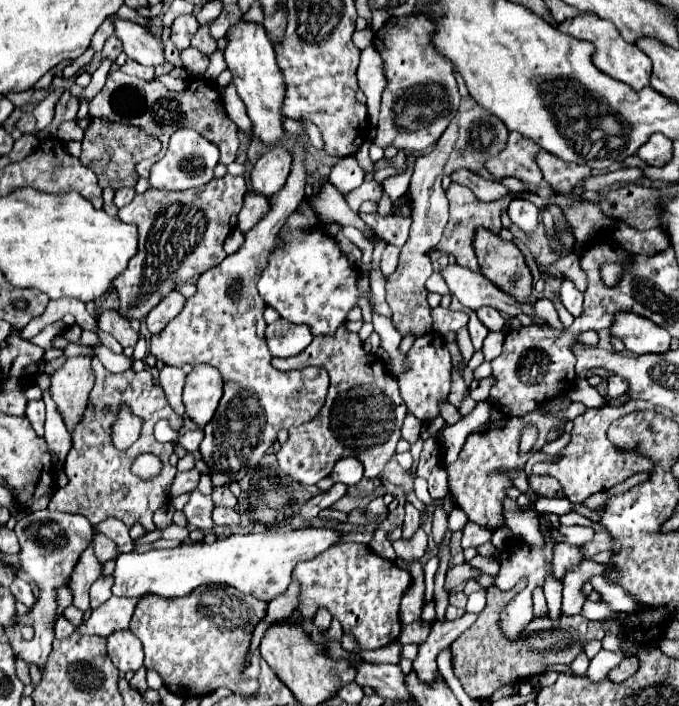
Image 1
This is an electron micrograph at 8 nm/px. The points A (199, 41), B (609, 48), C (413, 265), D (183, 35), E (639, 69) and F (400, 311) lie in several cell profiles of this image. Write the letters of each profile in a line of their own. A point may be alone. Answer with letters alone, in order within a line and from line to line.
A
B E
C F
D

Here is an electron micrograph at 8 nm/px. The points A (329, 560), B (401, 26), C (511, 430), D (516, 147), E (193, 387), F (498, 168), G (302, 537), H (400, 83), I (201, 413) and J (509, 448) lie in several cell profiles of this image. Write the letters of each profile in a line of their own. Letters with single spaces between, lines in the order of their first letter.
A
B H
C J
D F
E I
G

